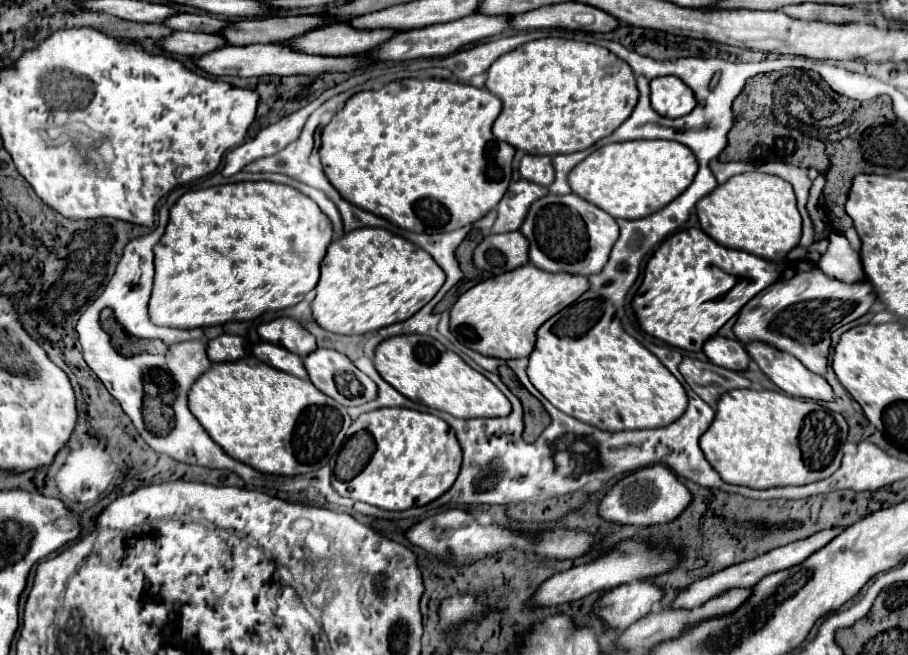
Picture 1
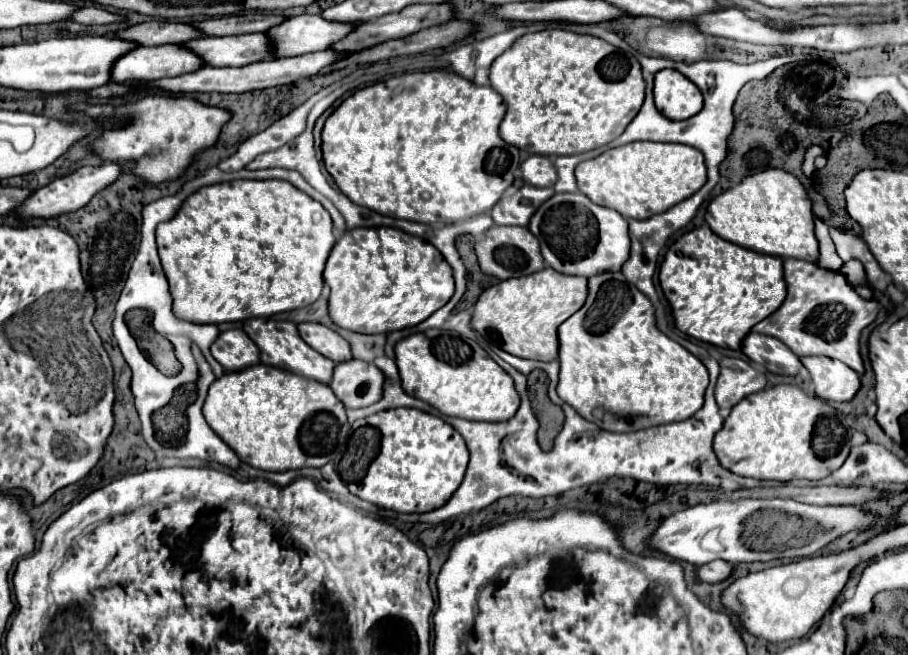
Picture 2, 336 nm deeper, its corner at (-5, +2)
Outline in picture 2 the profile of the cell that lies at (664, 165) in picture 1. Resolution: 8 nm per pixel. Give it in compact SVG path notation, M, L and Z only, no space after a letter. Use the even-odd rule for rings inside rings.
M634 141L630 145L620 145L614 149L606 149L602 155L582 161L576 167L576 179L580 191L590 197L594 203L610 207L624 215L626 219L648 219L656 213L666 211L668 207L684 201L686 197L694 195L706 183L706 165L704 157L698 149L690 145L678 143L654 143L654 141Z

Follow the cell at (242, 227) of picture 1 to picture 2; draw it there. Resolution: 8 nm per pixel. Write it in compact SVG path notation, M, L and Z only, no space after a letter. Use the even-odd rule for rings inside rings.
M268 179L230 181L198 189L170 221L156 227L156 243L170 283L174 315L194 323L224 323L270 317L312 305L322 293L324 263L336 239L332 219L318 201L288 181Z

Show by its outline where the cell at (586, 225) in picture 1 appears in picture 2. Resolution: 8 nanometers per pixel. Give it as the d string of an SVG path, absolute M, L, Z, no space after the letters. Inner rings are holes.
M582 193L552 195L532 215L528 229L540 241L546 265L564 275L592 277L602 271L620 271L630 255L628 221L618 211L592 203Z

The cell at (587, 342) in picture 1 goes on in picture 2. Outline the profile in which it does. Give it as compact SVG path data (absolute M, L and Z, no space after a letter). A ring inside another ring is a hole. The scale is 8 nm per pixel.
M600 273L588 279L588 289L590 295L584 303L584 307L580 311L576 311L572 317L568 317L560 327L558 327L558 363L560 363L560 379L558 379L558 395L562 401L566 401L570 407L574 407L578 411L578 415L582 415L584 419L596 423L600 429L604 431L638 431L638 429L646 429L646 427L654 427L654 425L664 425L664 423L674 423L674 421L684 421L688 417L692 417L704 403L704 391L708 385L708 371L706 367L692 355L688 353L682 345L678 345L676 341L668 339L664 333L660 333L656 329L656 321L654 321L654 307L650 303L650 299L638 291L632 283L626 281L626 277L622 273ZM604 319L616 319L612 325L606 325ZM598 327L604 327L598 331Z

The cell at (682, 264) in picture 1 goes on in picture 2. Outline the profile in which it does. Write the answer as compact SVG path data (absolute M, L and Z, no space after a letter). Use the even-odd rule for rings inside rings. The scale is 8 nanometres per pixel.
M708 225L684 233L670 245L660 265L660 287L682 333L728 349L740 349L740 341L750 329L786 299L780 257L768 257L724 241Z

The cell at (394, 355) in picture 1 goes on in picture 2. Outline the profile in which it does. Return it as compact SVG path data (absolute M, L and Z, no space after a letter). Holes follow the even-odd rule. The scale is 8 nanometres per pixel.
M428 329L398 341L394 353L404 391L430 403L442 415L470 421L508 421L520 407L512 377L476 341L468 343L456 333Z

